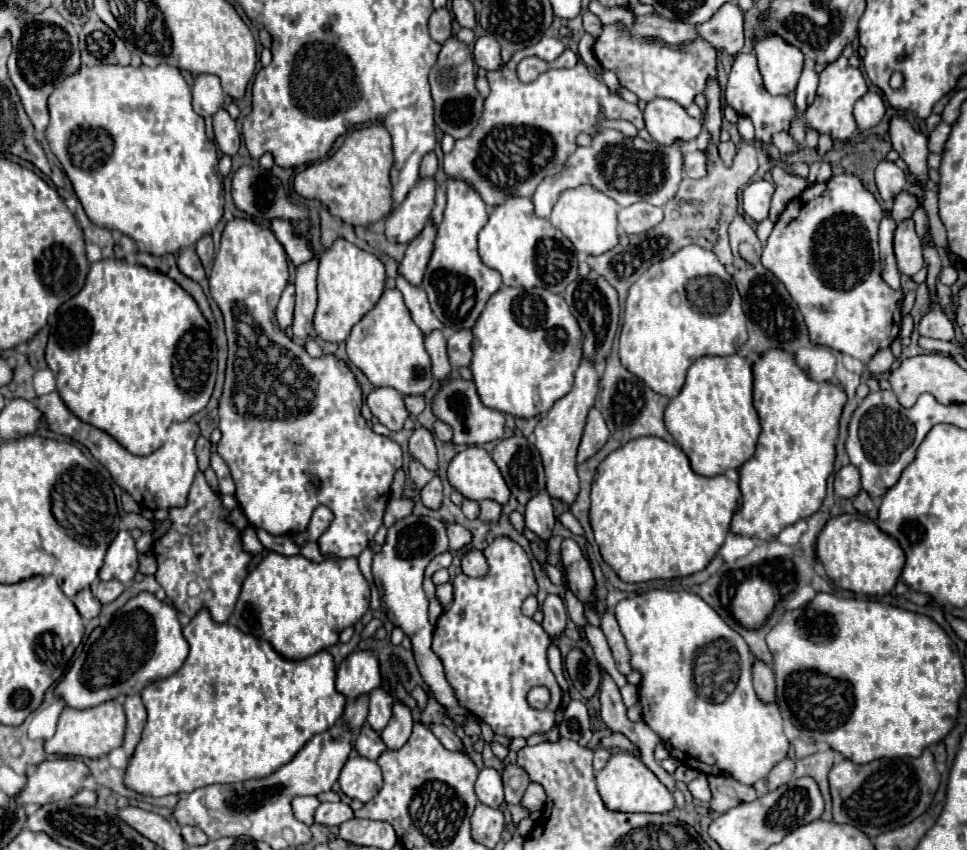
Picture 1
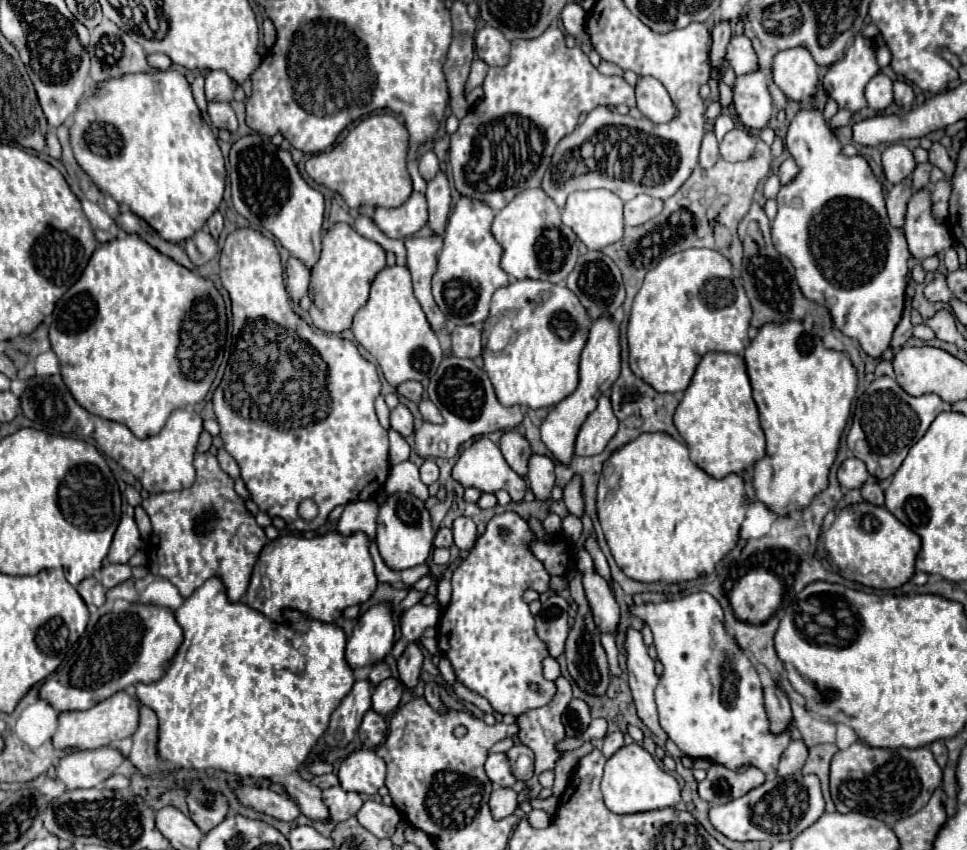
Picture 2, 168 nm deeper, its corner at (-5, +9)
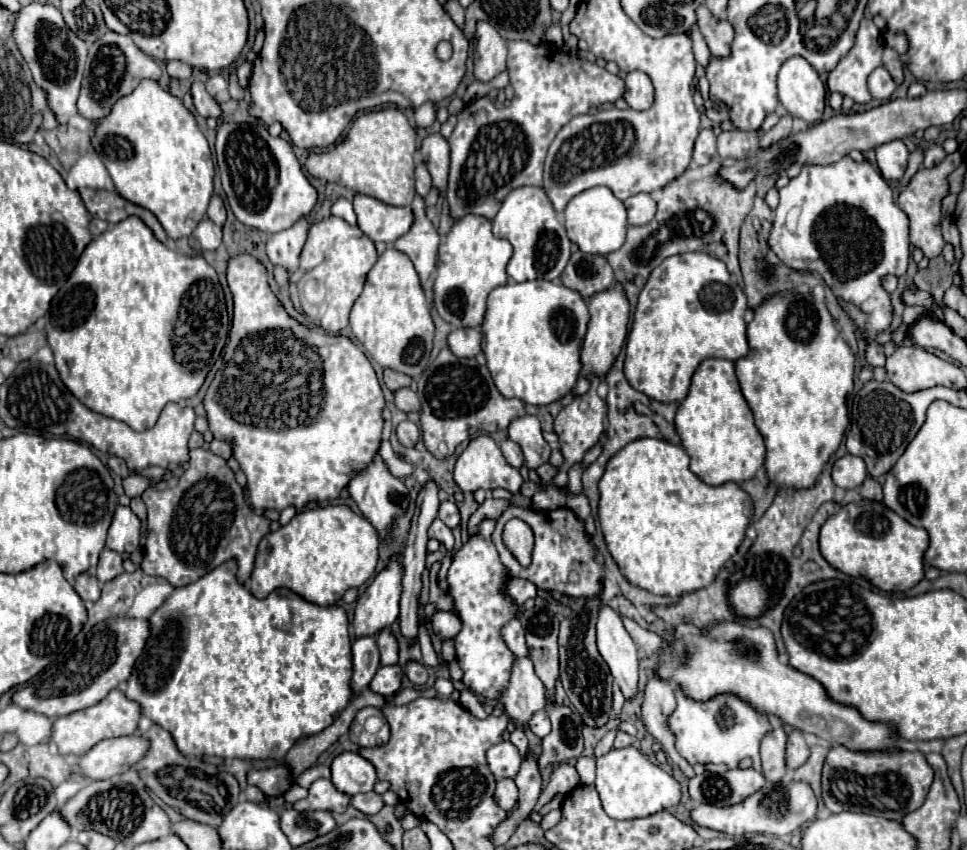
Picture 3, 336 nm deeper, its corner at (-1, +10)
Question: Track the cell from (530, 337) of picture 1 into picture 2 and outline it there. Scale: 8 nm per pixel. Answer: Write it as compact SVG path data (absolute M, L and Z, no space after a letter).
M513 280L511 284L507 284L505 288L499 288L495 294L493 294L493 302L491 302L491 312L483 324L483 360L485 360L485 372L495 388L495 394L497 394L497 400L505 406L527 406L527 408L543 408L543 406L555 406L557 402L561 402L563 398L567 398L575 388L577 388L577 382L579 382L579 358L581 358L581 352L587 344L587 334L589 334L589 326L591 326L591 320L587 318L587 312L585 308L581 306L581 302L577 300L577 296L563 284L551 284L551 282L541 282L541 280Z

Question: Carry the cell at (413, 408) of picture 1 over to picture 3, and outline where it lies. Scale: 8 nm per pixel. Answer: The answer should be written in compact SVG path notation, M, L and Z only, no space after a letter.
M383 369L383 381L391 391L397 391L399 387L409 387L411 377L403 375L399 371L393 371L393 369Z

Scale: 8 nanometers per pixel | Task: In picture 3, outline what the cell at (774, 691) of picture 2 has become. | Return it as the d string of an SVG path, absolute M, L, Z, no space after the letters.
M779 725L775 731L763 737L761 741L761 761L763 761L763 775L769 783L781 783L787 775L785 765L785 741L787 733Z

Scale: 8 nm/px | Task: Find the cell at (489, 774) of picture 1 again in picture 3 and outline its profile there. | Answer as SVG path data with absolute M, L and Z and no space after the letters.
M501 741L487 751L487 763L495 779L515 777L521 765L521 753L511 741Z

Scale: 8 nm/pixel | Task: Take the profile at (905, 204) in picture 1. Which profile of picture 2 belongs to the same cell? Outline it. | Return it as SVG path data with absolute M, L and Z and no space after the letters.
M925 162L925 164L917 164L913 174L911 174L911 180L913 180L913 192L919 192L923 188L929 186L929 172L931 172L931 164Z

